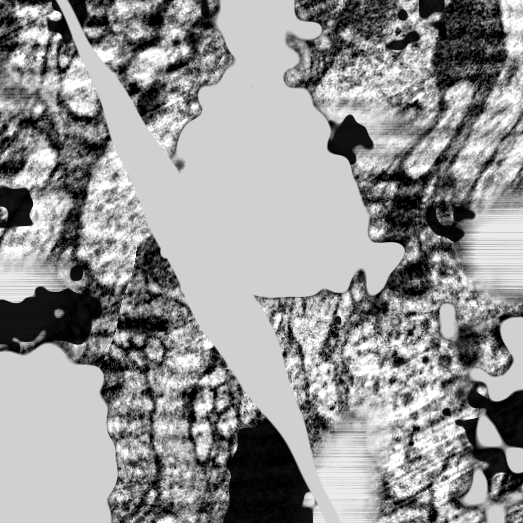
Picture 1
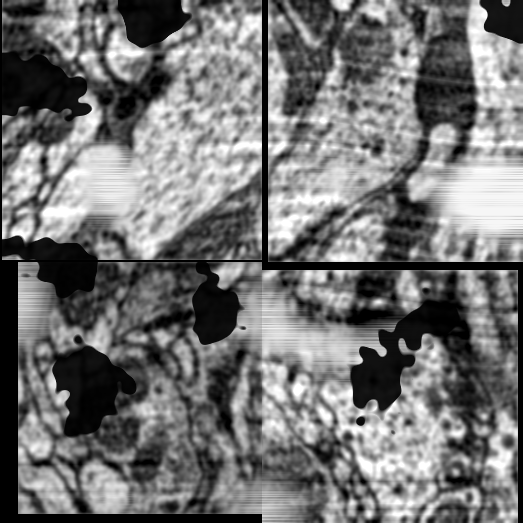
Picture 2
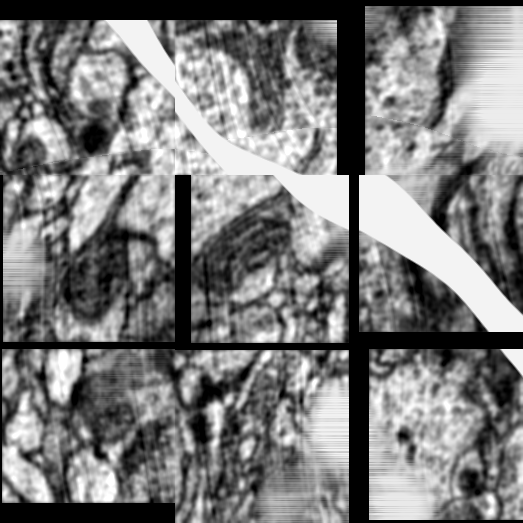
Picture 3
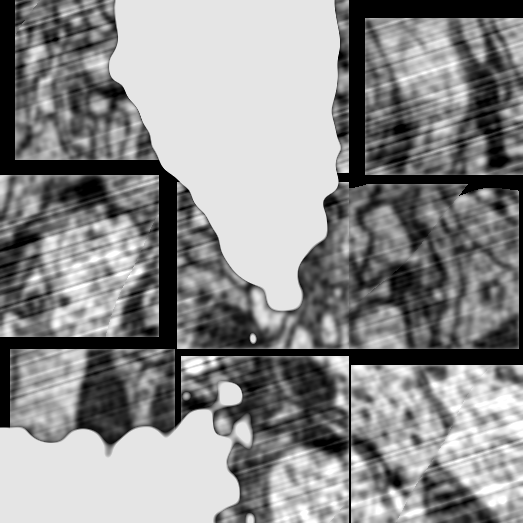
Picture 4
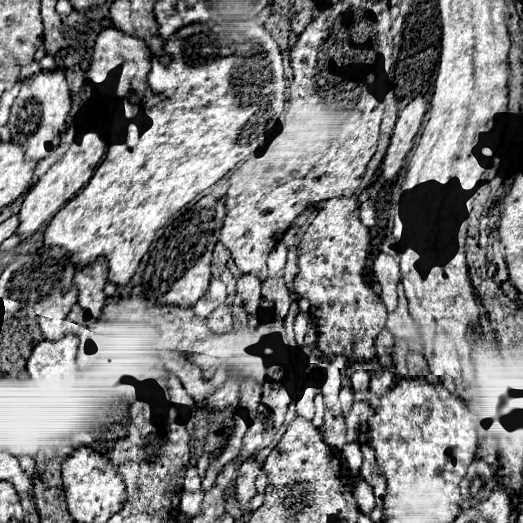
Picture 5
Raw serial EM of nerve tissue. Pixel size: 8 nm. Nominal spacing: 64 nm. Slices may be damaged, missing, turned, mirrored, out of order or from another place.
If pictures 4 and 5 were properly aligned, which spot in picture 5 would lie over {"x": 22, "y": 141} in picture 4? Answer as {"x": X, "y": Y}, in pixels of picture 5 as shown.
{"x": 323, "y": 438}

